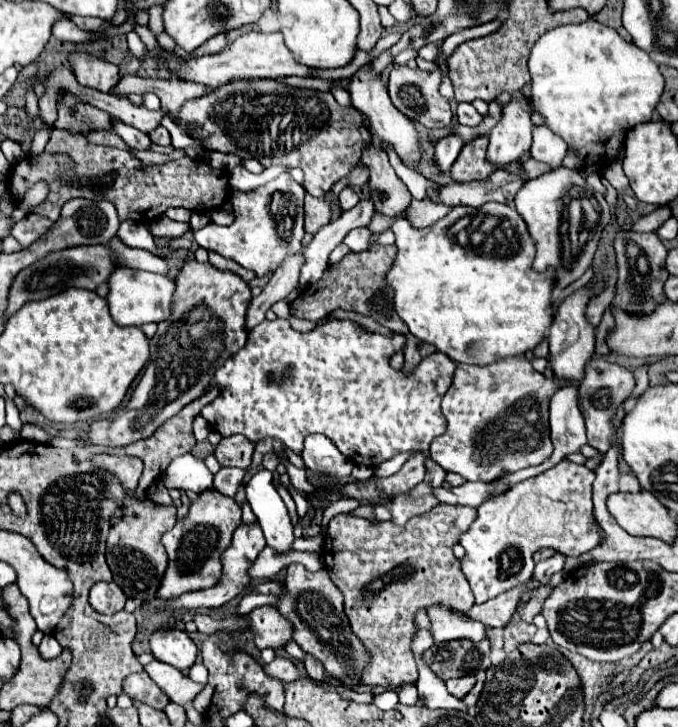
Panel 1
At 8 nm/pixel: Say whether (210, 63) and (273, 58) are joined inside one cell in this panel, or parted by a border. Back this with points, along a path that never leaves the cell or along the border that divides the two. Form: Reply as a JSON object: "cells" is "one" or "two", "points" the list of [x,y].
{"cells":"one","points":[[246,57]]}

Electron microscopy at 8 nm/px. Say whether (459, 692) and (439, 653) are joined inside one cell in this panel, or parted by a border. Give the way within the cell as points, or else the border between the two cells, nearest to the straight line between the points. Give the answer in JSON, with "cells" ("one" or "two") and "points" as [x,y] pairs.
{"cells":"two","points":[[445,681],[452,678],[461,678],[462,676],[475,675]]}

